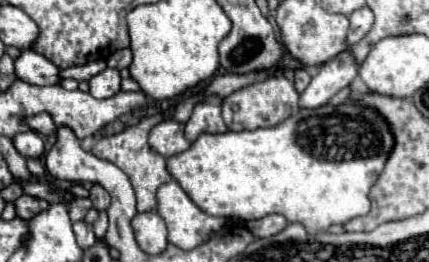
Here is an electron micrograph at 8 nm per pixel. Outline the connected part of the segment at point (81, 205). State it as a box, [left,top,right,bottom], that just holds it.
[67,198,91,222]

